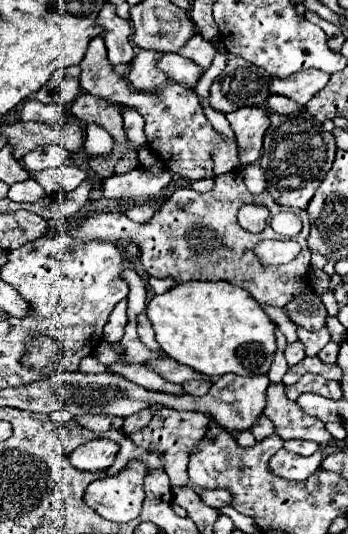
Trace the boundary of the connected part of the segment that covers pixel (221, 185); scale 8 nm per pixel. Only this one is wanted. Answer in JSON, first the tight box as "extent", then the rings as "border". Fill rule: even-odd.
{"extent":[66,173,310,307],"border":[[[226,173],[216,177],[216,185],[208,193],[198,193],[190,187],[178,187],[174,193],[160,205],[154,217],[148,223],[134,223],[122,213],[94,213],[86,217],[78,227],[66,231],[66,235],[78,241],[98,241],[98,243],[136,243],[140,247],[140,261],[144,269],[152,277],[174,277],[176,283],[204,279],[218,281],[224,279],[242,289],[248,289],[258,303],[266,303],[272,307],[284,307],[296,293],[308,287],[308,271],[310,271],[310,251],[306,245],[310,221],[308,213],[298,209],[294,211],[302,219],[302,231],[294,237],[302,245],[302,251],[288,265],[262,265],[258,257],[254,257],[254,245],[264,239],[286,239],[278,235],[270,223],[262,233],[250,233],[238,225],[238,209],[246,203],[268,205],[270,219],[284,211],[274,203],[270,193],[252,195],[248,193],[242,173]]]}

